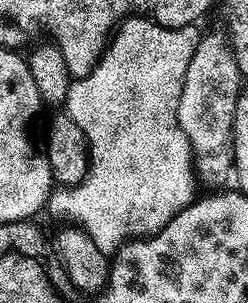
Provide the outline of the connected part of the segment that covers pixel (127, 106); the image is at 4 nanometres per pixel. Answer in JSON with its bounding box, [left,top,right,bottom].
[47,16,202,256]

